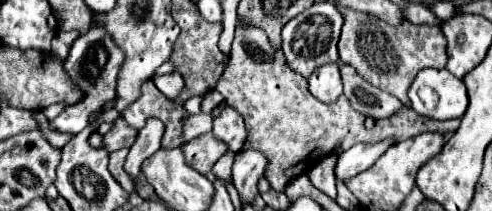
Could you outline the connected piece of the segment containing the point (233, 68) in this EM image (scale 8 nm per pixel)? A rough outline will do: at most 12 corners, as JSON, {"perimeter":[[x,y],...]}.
{"perimeter":[[237,19],[215,89],[267,155],[275,191],[335,149],[399,143],[437,123],[403,107],[365,129],[329,105],[265,31]]}

